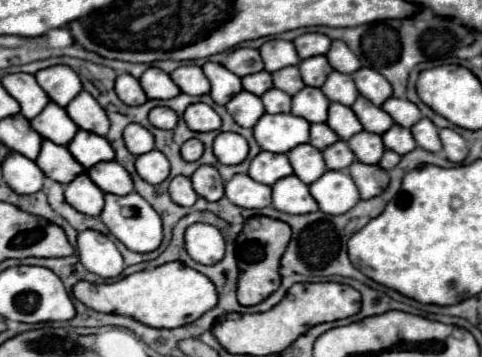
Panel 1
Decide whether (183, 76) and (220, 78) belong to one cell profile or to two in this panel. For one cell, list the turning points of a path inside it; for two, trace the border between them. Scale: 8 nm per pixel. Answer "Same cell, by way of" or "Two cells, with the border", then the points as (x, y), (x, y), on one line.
Two cells, with the border (202, 66), (203, 72), (206, 74), (206, 77), (210, 80), (211, 83), (210, 94)

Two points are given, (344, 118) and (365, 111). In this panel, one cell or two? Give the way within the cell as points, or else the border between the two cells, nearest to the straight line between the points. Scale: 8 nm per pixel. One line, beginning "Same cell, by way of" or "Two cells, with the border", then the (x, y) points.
Two cells, with the border (351, 106), (352, 111), (356, 114), (356, 117), (358, 117), (360, 123), (362, 123), (362, 125), (364, 126), (364, 130)

